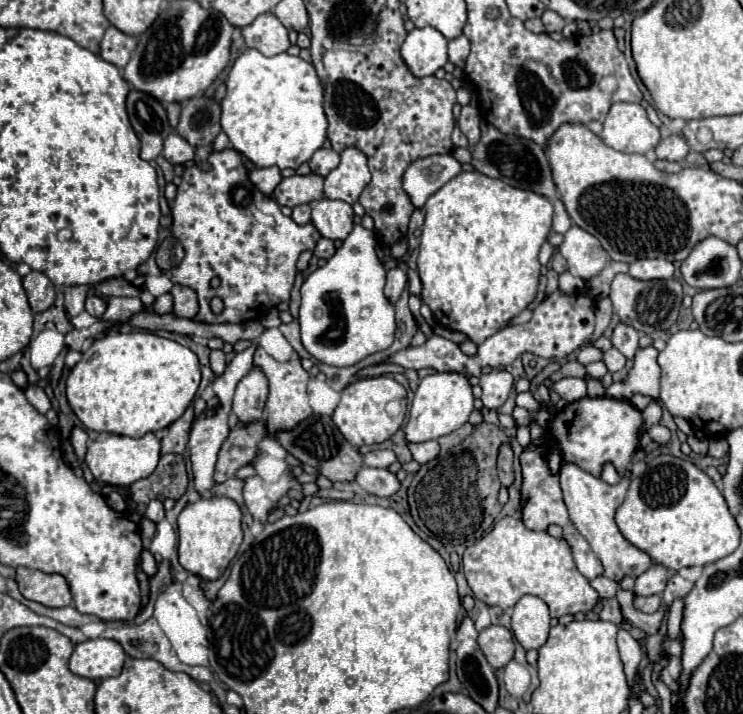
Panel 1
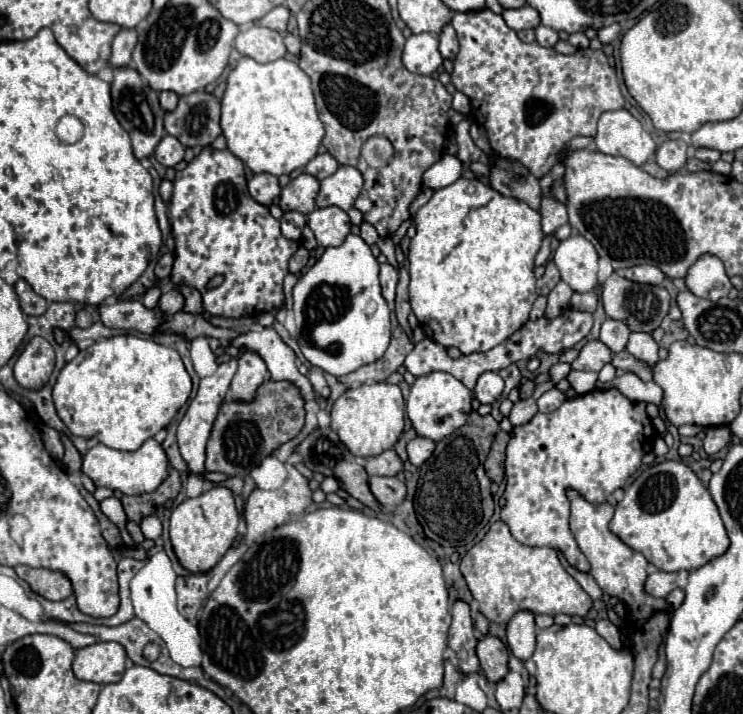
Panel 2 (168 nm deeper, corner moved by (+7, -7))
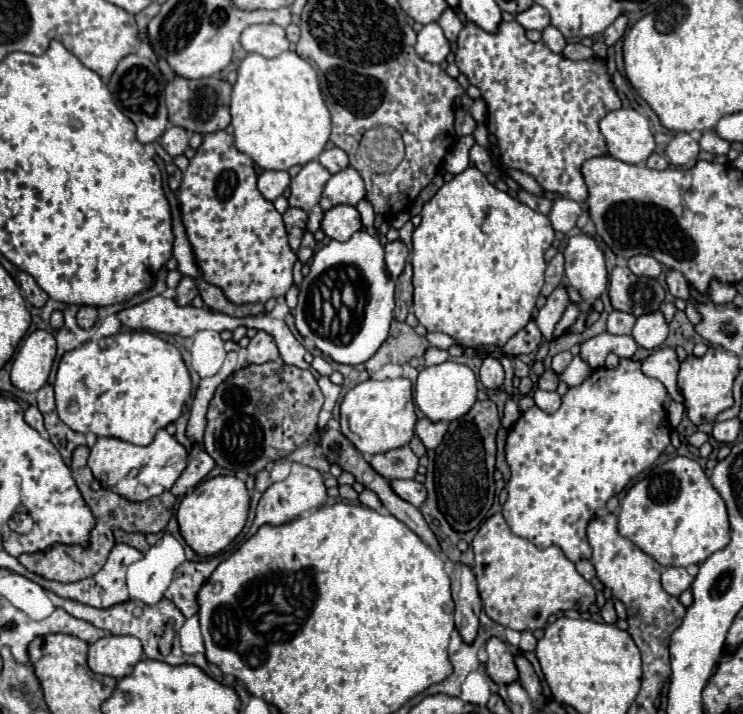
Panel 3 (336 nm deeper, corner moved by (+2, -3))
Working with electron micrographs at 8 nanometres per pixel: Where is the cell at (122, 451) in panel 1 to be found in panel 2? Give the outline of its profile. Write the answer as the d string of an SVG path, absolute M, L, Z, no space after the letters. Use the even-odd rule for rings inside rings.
M149 438L135 452L121 452L121 450L113 450L105 444L97 444L91 450L87 450L87 454L83 456L83 466L81 466L81 470L95 482L95 486L119 490L127 496L155 492L161 486L161 482L165 482L165 478L169 476L167 468L169 468L167 454L165 454L163 446L159 442L155 442L153 438Z

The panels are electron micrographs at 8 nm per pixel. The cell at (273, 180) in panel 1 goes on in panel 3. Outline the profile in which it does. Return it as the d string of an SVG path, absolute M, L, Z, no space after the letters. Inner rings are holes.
M264 170L260 176L258 176L258 190L260 194L274 202L278 196L284 194L284 190L288 188L290 184L290 176L288 172L280 172L280 170Z

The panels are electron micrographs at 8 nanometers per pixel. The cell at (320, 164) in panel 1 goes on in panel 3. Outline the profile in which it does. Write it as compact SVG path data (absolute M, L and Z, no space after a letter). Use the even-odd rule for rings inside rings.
M330 148L330 150L324 150L318 158L318 162L330 172L330 174L336 174L340 170L344 170L348 166L348 156L344 150L340 148Z

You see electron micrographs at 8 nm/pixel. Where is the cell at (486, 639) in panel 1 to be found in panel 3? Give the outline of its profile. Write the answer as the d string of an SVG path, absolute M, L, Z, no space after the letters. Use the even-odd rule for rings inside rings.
M490 638L486 642L486 652L488 652L488 662L486 662L486 672L496 684L510 684L518 680L518 670L514 666L514 656L508 650L506 642L500 638Z

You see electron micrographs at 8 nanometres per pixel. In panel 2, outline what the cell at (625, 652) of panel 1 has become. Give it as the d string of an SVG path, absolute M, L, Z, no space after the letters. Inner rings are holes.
M599 620L597 626L595 626L595 630L597 630L613 648L621 648L619 630L617 630L617 626L615 626L613 622L609 622L609 620Z

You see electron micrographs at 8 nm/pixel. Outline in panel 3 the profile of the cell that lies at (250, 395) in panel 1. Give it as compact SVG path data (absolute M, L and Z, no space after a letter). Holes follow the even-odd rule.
M258 332L250 344L248 344L248 354L246 354L246 362L242 366L250 366L250 364L266 364L266 362L276 362L278 360L278 348L274 344L274 338L266 332Z

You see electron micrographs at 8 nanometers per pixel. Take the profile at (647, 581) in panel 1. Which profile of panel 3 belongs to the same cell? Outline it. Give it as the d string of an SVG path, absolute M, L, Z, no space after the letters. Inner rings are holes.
M666 568L662 572L662 588L672 594L680 596L686 588L690 588L692 576L686 572L686 568Z

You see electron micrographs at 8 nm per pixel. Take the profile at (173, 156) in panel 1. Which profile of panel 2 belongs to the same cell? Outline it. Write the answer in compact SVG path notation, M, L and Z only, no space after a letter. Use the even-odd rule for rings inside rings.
M163 136L161 142L155 148L155 158L163 164L163 166L175 166L183 160L185 154L185 146L175 138L175 136Z

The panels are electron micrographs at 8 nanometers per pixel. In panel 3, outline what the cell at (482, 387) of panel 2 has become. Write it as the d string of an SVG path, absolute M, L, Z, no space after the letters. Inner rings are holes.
M484 358L484 364L480 368L480 382L488 388L488 390L496 390L504 384L504 370L502 364L496 358Z

